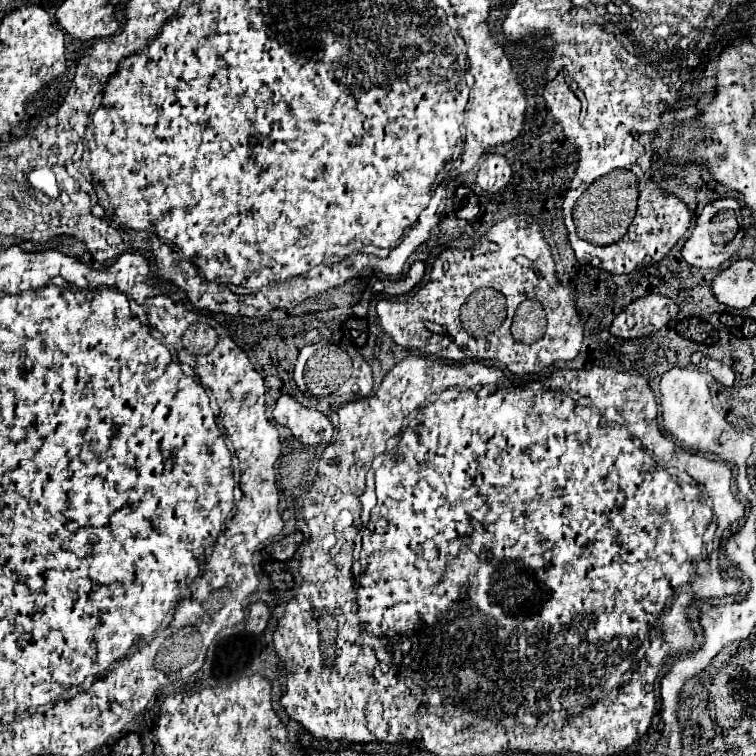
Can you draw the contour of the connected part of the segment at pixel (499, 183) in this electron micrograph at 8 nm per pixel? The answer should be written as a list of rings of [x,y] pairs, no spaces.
[[[488,153],[476,175],[476,185],[484,191],[496,193],[498,189],[506,187],[508,181],[510,181],[510,165],[506,157],[498,153]]]

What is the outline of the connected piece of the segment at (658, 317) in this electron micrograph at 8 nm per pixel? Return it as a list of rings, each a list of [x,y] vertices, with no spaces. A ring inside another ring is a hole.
[[[648,295],[632,301],[614,321],[610,333],[620,339],[640,339],[660,331],[678,315],[678,305],[670,297]]]

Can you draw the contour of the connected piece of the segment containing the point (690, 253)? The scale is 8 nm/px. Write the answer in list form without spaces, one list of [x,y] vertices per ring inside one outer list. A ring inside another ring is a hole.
[[[702,225],[702,229],[692,231],[692,235],[688,237],[688,241],[684,243],[681,250],[682,256],[690,265],[700,267],[700,269],[712,269],[712,267],[720,267],[726,259],[730,259],[742,245],[742,237],[744,237],[744,228],[740,228],[736,237],[728,243],[714,243],[714,237],[710,235],[708,227]]]

